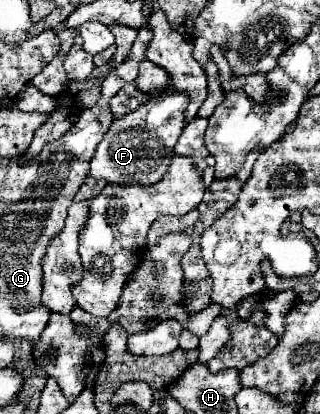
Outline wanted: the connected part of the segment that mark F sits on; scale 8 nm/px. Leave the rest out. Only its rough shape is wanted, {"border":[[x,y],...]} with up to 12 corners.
{"border":[[187,93],[117,117],[89,175],[125,187],[167,173]]}

